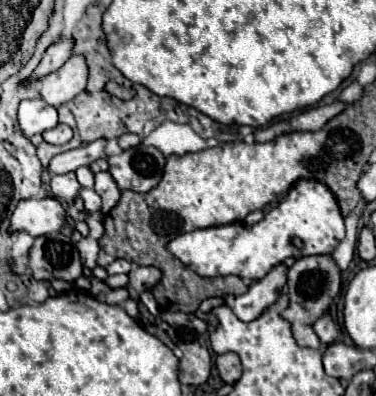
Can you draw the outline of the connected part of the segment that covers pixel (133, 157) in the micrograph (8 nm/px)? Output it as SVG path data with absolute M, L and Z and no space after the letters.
M137 145L133 149L113 155L109 161L109 173L119 189L131 189L147 193L153 189L163 175L165 157L159 149Z

